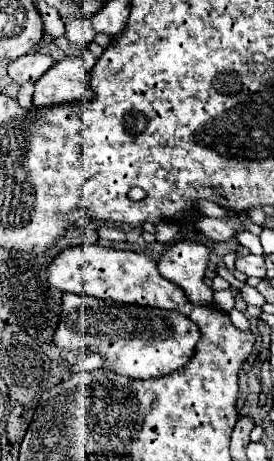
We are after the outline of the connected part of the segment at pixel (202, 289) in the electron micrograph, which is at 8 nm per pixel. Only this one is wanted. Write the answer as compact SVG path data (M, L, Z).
M179 240L167 246L159 258L159 272L163 278L179 284L193 304L212 304L214 292L203 281L207 260L209 248L205 244L195 240Z

